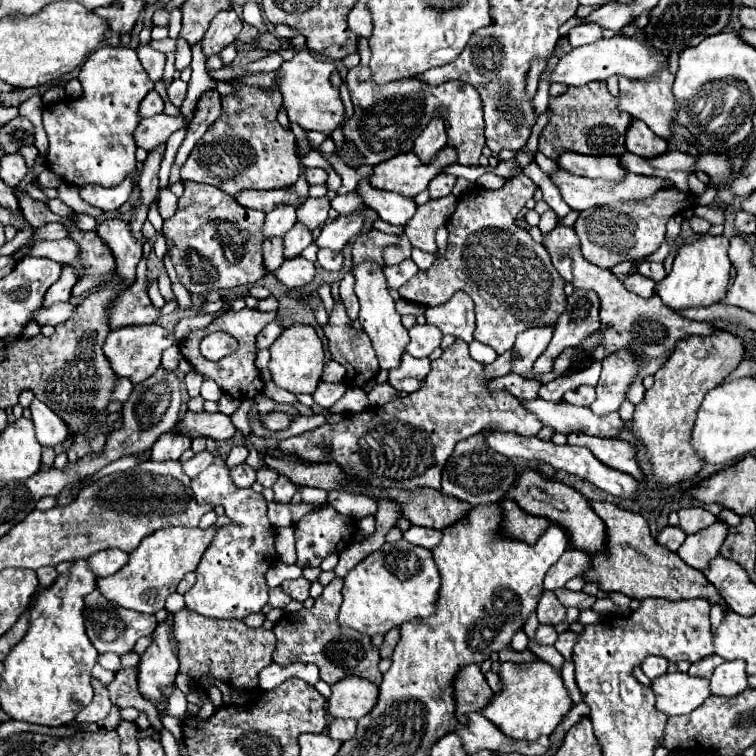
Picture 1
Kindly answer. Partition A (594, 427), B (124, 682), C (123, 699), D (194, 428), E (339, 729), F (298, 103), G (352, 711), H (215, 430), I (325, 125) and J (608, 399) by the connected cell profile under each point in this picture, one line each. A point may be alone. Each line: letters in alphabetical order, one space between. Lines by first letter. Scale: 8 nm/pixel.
A
B C
D H
E
F I
G
J

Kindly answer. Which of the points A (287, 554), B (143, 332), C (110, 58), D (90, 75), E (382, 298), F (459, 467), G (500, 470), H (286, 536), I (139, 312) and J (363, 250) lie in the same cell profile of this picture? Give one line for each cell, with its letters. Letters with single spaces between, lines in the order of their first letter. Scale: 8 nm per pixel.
A H
B
C D
E
F G
I
J

